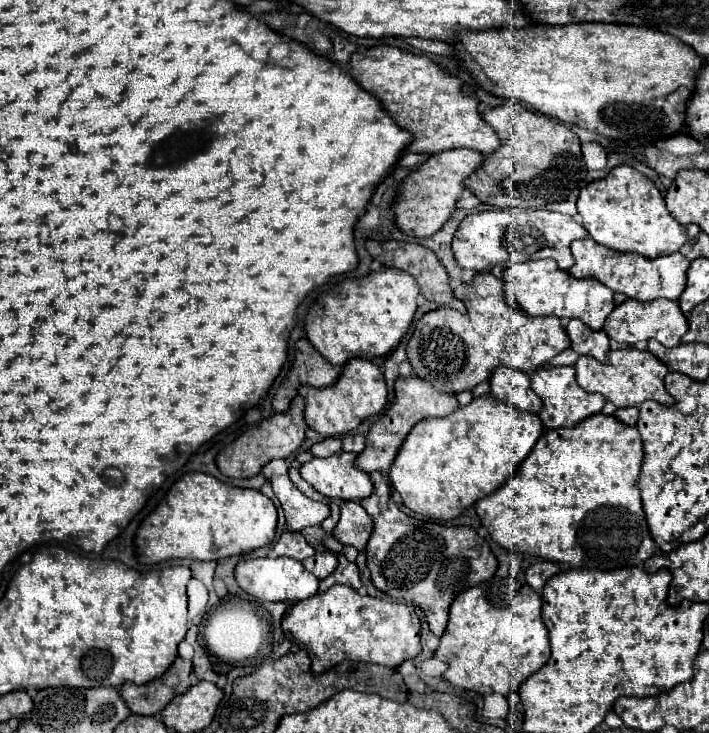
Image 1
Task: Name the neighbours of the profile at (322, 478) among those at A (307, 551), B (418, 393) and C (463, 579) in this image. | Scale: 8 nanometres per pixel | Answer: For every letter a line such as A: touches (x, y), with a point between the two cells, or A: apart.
A: apart
B: touches (358, 468)
C: touches (372, 490)

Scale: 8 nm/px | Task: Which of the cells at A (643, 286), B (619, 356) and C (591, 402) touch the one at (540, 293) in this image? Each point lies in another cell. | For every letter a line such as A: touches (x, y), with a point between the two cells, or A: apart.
A: touches (591, 278)
B: apart
C: apart

